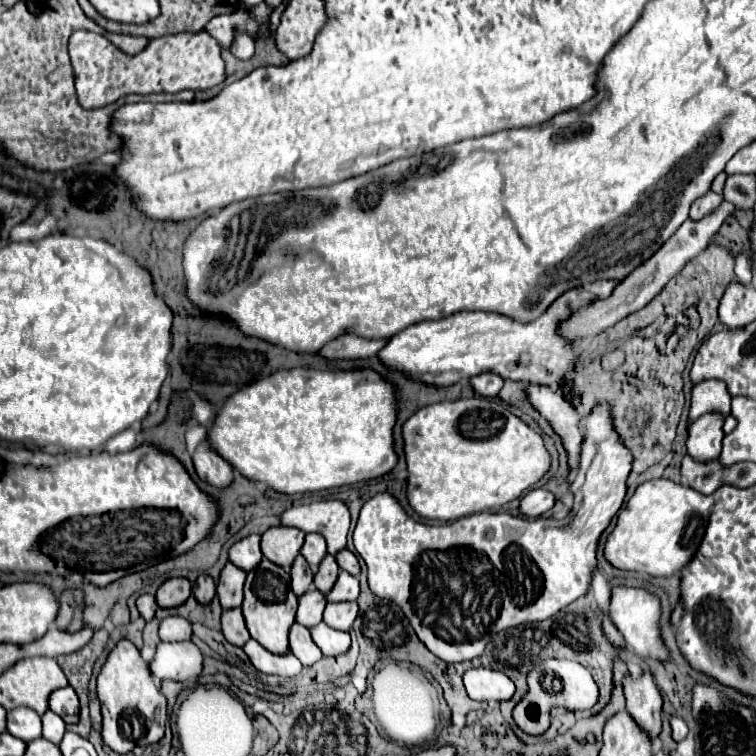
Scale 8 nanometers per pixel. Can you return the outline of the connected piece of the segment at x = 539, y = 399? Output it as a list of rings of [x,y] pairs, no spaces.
[[[530,384],[528,386],[528,400],[534,408],[552,424],[552,428],[562,436],[564,446],[570,454],[570,468],[576,470],[578,452],[582,442],[582,428],[580,428],[580,414],[562,400],[562,394],[554,388]]]

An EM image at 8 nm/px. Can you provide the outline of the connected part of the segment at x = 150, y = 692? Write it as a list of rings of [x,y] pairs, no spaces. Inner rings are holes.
[[[122,638],[116,648],[110,652],[106,664],[102,666],[102,672],[98,676],[98,698],[102,702],[102,738],[104,742],[120,754],[126,754],[134,750],[134,740],[130,734],[126,734],[126,728],[122,726],[122,714],[126,712],[140,712],[144,718],[144,736],[138,740],[138,744],[146,746],[152,742],[158,742],[164,736],[166,726],[166,700],[164,694],[160,694],[160,682],[156,682],[150,664],[142,658],[140,650],[134,646],[134,642]]]

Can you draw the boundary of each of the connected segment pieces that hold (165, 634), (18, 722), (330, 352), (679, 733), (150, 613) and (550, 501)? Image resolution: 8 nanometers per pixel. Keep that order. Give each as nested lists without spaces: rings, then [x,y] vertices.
[[[168,616],[160,624],[160,638],[164,642],[184,642],[192,638],[192,624],[182,616]]]
[[[16,708],[8,712],[8,732],[24,742],[32,742],[42,736],[42,720],[30,708]]]
[[[342,334],[336,340],[328,342],[320,354],[326,358],[368,358],[378,354],[388,344],[388,338],[366,340],[356,334]]]
[[[672,716],[670,718],[670,726],[672,726],[672,738],[676,742],[680,742],[680,740],[684,740],[688,736],[688,726],[680,716]]]
[[[142,594],[142,596],[136,600],[136,606],[138,606],[142,618],[146,618],[148,622],[156,616],[156,608],[158,608],[158,604],[156,604],[156,598],[154,598],[152,594]]]
[[[540,488],[540,490],[528,492],[528,494],[522,498],[520,510],[522,510],[526,516],[530,516],[530,518],[538,518],[538,516],[542,516],[544,512],[552,510],[554,504],[556,504],[556,496],[554,496],[550,490]]]

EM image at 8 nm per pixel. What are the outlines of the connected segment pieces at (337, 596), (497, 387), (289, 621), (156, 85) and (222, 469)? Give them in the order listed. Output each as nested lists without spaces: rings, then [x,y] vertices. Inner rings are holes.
[[[342,570],[334,588],[326,595],[326,599],[328,602],[355,601],[358,598],[358,592],[360,592],[358,578]]]
[[[486,372],[486,374],[480,374],[480,376],[474,376],[472,380],[472,386],[478,394],[482,396],[498,396],[498,392],[502,390],[504,386],[504,378],[500,378],[498,374],[494,372]]]
[[[264,558],[258,568],[250,570],[246,576],[246,586],[244,586],[244,602],[242,602],[242,612],[246,618],[246,628],[250,636],[260,642],[266,650],[274,654],[288,654],[290,652],[290,626],[296,622],[296,610],[298,610],[298,596],[290,588],[290,574]]]
[[[205,29],[154,38],[136,56],[122,52],[100,34],[76,30],[69,38],[68,53],[74,68],[78,102],[82,108],[102,108],[128,94],[176,94],[180,90],[208,90],[226,78],[221,48]]]
[[[204,438],[194,452],[194,468],[198,476],[214,486],[228,486],[234,476],[232,464],[228,464],[210,444],[208,438]]]

